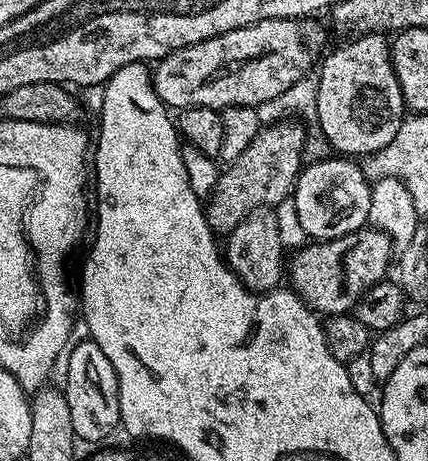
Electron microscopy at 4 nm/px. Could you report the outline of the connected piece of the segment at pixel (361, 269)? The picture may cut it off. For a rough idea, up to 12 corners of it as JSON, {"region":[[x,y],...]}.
{"region":[[377,228],[307,243],[290,288],[320,315],[347,315],[388,276]]}

